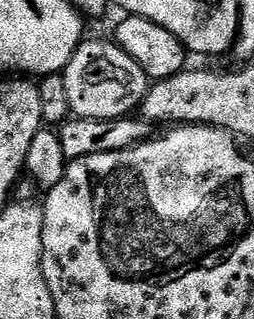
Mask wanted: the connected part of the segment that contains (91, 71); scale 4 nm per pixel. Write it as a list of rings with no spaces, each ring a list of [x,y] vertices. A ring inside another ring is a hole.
[[[86,38],[64,69],[69,110],[79,119],[123,119],[132,116],[147,97],[151,81],[127,53],[112,41]]]

